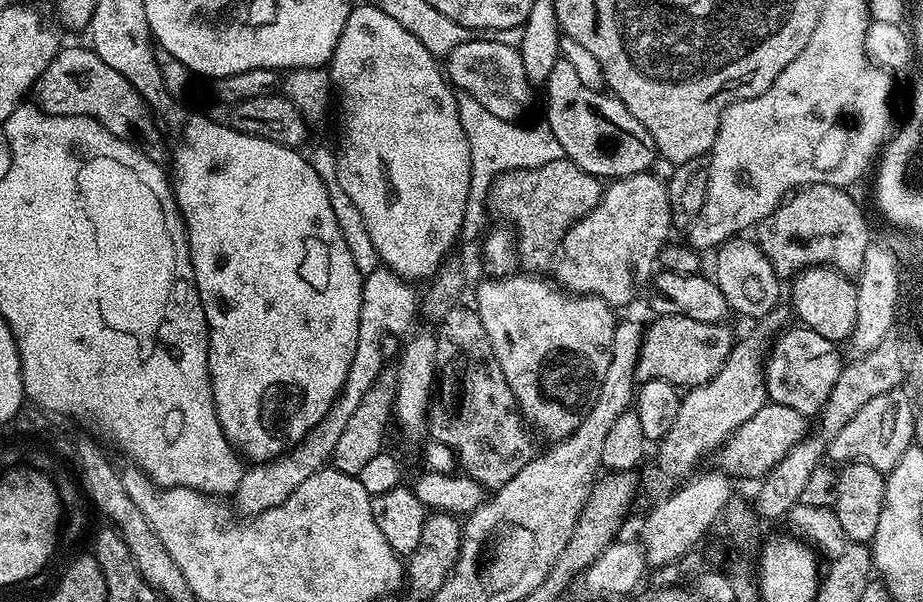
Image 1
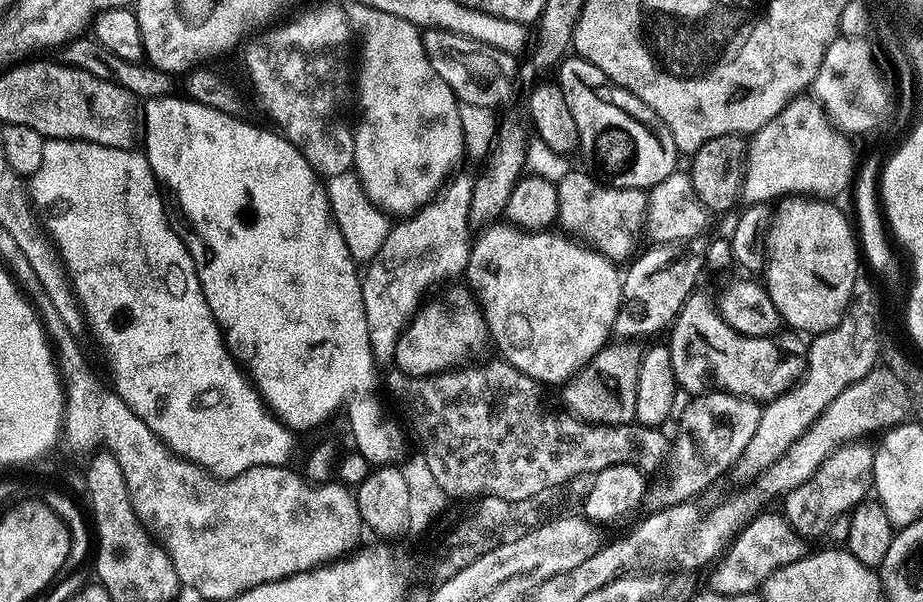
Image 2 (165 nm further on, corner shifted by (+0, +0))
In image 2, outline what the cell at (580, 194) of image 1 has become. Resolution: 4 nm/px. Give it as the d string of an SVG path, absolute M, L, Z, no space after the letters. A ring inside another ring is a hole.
M571 170L556 184L556 220L559 226L561 224L565 228L561 229L569 237L594 252L601 252L608 260L631 261L637 251L636 235L641 235L644 214L648 209L647 191L642 188L610 188L587 171L584 172Z

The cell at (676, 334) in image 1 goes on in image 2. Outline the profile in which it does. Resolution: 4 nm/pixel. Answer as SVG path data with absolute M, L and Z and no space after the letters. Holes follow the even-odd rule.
M636 342L609 343L575 377L563 385L567 411L590 424L630 424L636 418L636 387L641 345Z

